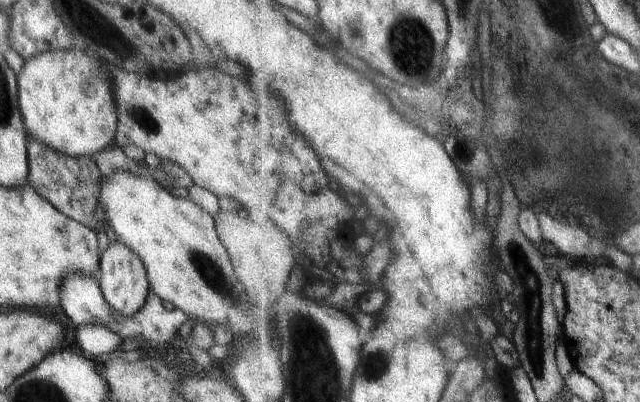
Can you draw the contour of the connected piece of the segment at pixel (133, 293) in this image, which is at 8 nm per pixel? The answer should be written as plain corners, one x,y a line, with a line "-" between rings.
116,240
109,243
107,249
100,253
97,282
102,294
112,310
124,316
132,316
145,302
150,291
148,275
139,254
130,250
123,242

